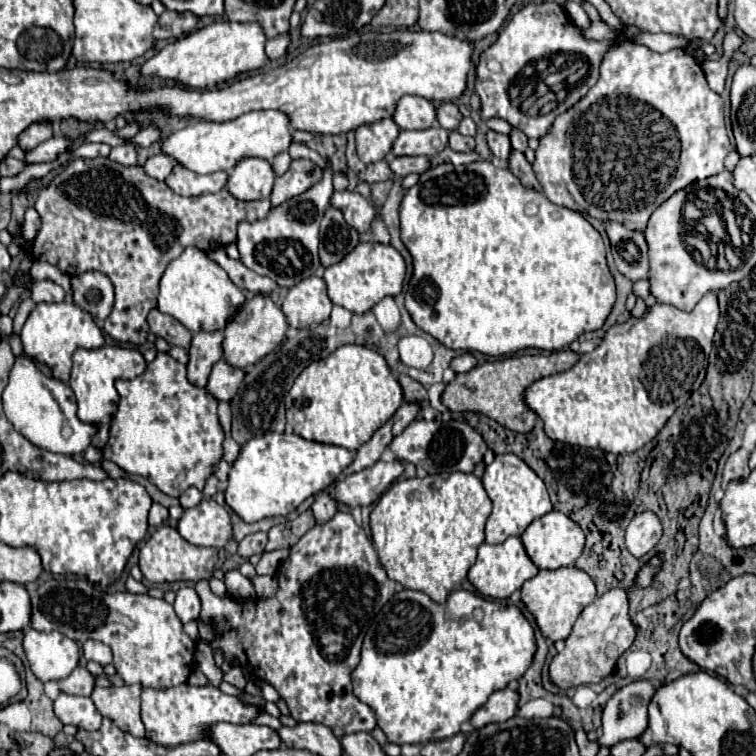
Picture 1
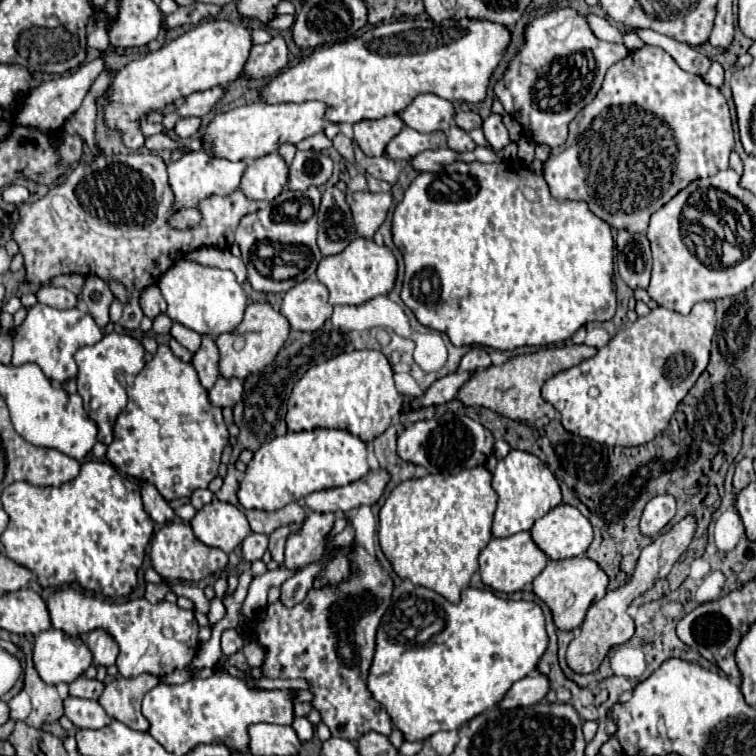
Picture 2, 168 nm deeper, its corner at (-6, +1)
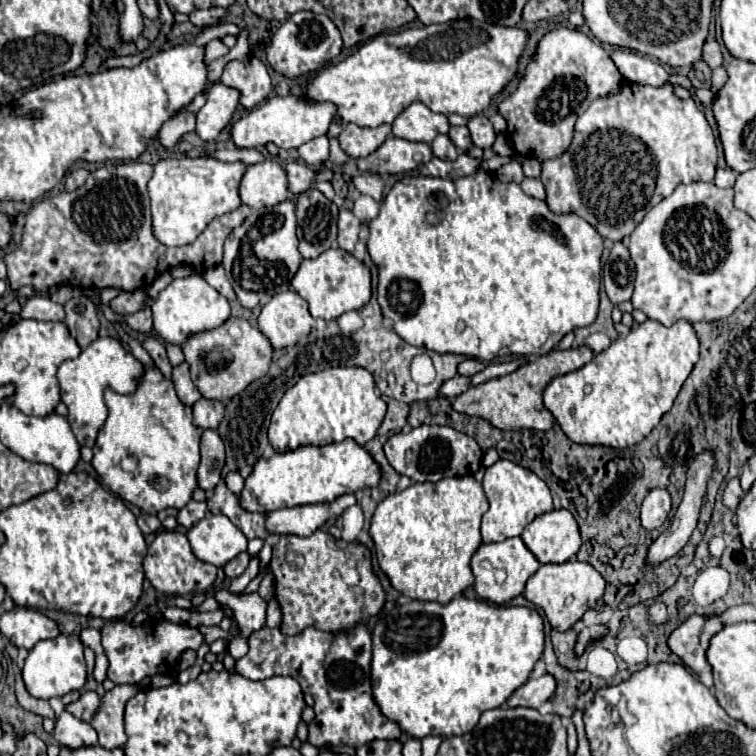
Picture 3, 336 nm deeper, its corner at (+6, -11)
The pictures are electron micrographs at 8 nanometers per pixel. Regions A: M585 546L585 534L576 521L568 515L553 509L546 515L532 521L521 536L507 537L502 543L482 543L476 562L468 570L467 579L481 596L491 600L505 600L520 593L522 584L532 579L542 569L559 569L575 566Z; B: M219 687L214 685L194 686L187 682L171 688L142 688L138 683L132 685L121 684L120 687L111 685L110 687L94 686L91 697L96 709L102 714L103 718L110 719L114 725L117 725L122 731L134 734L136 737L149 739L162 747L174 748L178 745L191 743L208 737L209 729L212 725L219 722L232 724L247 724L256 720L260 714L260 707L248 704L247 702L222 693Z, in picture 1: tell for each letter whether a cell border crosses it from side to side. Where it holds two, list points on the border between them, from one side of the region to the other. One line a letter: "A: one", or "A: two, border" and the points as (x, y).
A: two, border (521, 536), (520, 539), (525, 552), (538, 570)
B: two, border (143, 688), (140, 694), (140, 718), (144, 726), (145, 735)

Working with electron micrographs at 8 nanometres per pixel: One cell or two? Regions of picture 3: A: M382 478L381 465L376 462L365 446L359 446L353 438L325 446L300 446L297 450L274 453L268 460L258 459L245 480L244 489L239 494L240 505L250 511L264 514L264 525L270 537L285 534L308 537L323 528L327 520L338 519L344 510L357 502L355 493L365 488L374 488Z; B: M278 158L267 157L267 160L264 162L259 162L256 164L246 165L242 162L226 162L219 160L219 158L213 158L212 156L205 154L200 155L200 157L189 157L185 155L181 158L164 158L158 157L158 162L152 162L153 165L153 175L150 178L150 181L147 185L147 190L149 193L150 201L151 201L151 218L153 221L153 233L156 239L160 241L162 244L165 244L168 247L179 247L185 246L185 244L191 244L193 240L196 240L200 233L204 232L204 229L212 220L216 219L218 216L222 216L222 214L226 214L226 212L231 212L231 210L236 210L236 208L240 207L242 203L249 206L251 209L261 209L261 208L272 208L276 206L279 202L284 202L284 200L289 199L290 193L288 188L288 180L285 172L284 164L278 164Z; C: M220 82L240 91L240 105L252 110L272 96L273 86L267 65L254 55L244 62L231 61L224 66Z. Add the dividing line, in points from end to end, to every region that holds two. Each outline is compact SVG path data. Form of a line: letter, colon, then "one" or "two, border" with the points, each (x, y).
A: two, border (354, 495), (346, 493), (339, 495), (332, 501), (273, 509), (265, 515)
B: two, border (247, 165), (238, 186), (238, 195), (242, 202)
C: one

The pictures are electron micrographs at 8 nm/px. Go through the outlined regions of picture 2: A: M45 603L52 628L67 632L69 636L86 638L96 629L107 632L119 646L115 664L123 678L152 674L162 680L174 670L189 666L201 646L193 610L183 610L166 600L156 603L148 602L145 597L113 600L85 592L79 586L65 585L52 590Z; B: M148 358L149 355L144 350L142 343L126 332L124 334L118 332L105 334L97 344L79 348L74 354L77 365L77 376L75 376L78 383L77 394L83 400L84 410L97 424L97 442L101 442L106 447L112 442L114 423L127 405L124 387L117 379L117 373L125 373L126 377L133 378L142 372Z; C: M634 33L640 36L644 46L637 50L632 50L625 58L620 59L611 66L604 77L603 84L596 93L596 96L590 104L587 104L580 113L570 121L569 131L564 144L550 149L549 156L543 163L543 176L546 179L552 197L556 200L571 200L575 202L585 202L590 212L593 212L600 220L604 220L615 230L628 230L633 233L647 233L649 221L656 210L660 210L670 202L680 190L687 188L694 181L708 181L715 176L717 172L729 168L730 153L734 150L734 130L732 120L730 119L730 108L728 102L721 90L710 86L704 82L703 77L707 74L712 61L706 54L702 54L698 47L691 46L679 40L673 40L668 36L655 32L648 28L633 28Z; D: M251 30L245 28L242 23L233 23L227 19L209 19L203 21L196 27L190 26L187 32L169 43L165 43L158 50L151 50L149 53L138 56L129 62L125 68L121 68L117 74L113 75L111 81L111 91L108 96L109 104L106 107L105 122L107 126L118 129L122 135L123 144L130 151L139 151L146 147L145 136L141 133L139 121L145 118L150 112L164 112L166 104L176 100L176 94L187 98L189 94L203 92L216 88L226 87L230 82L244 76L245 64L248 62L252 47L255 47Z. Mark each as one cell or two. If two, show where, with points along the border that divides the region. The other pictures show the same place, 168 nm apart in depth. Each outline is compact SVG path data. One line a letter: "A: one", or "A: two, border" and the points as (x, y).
A: one
B: one
C: two, border (644, 43), (661, 47), (683, 69), (697, 73), (702, 77)
D: one

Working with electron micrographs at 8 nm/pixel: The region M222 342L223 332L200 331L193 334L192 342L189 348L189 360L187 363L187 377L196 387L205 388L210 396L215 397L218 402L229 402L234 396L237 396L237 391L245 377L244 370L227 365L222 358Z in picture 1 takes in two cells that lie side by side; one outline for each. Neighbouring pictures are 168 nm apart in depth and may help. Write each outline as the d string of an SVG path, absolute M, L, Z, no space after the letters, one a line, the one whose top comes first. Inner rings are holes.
M200 331L193 334L187 363L187 377L192 385L205 388L213 365L223 359L222 342L221 331Z
M220 359L213 365L205 389L218 402L229 402L237 396L244 377L244 370L231 367L226 361Z

